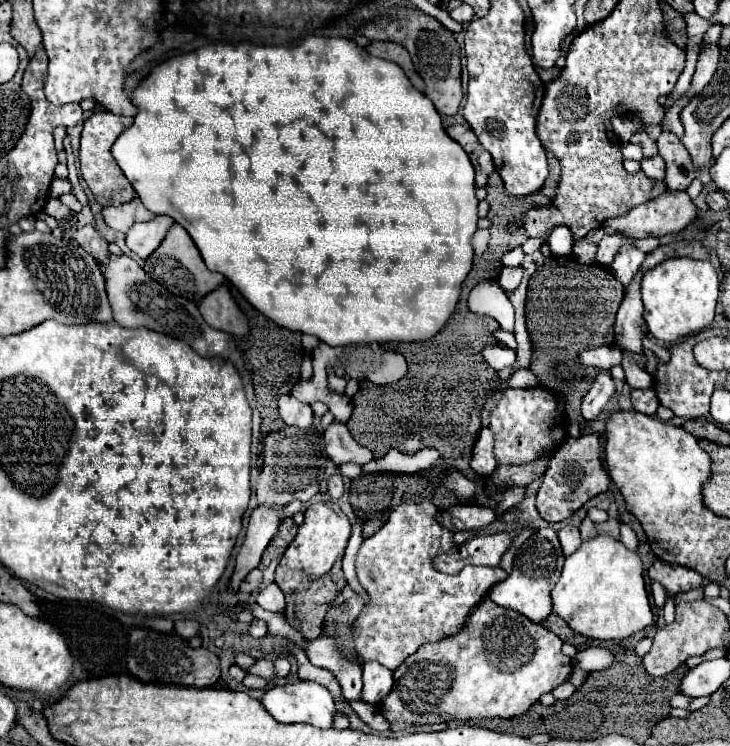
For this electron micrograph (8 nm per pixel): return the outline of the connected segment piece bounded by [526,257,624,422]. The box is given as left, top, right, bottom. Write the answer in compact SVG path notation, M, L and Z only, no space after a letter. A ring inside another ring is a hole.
M546 257L546 261L536 269L536 273L530 277L530 281L528 281L528 297L526 297L526 325L528 325L528 333L530 333L530 341L532 341L532 363L530 363L530 369L532 369L532 373L538 377L538 381L540 381L540 385L544 385L544 387L552 387L552 389L556 389L556 392L559 395L562 395L565 400L565 411L568 415L568 418L571 420L578 419L574 417L574 413L576 411L580 411L581 415L581 403L583 397L589 391L591 384L596 376L597 369L592 366L580 367L578 363L578 353L580 351L586 351L586 349L594 349L594 347L600 347L600 345L614 345L614 321L616 321L616 311L618 311L618 307L620 307L620 301L622 301L622 297L624 297L624 289L622 289L622 285L618 285L618 281L614 281L614 275L608 271L608 269L604 269L602 265L580 265L578 261L574 261L572 257ZM556 363L569 363L571 368L574 370L581 369L585 375L587 375L587 380L575 380L574 382L564 381L559 376L554 373L554 365Z

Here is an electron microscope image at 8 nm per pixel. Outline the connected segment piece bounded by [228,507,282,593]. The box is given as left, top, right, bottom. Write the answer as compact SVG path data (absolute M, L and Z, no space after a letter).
M258 507L250 515L248 531L246 531L244 543L242 543L242 547L238 551L238 557L236 557L236 569L234 569L234 573L230 577L230 583L228 583L230 593L236 593L242 579L254 567L260 565L260 557L262 557L264 549L268 547L268 543L272 541L274 533L280 527L280 511L282 511L282 507L276 507L276 509Z

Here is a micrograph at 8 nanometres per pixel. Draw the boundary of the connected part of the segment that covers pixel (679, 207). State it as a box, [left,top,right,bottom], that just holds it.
[604,191,696,239]

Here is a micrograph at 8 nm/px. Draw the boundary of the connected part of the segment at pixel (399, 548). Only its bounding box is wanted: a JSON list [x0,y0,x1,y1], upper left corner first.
[354,499,506,671]

